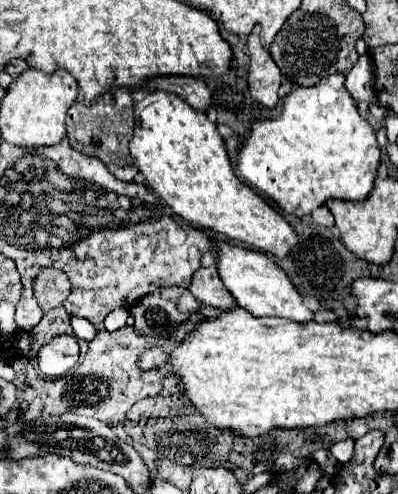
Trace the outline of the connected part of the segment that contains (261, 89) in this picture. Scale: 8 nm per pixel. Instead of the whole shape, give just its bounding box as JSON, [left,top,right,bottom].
[247,29,281,107]

